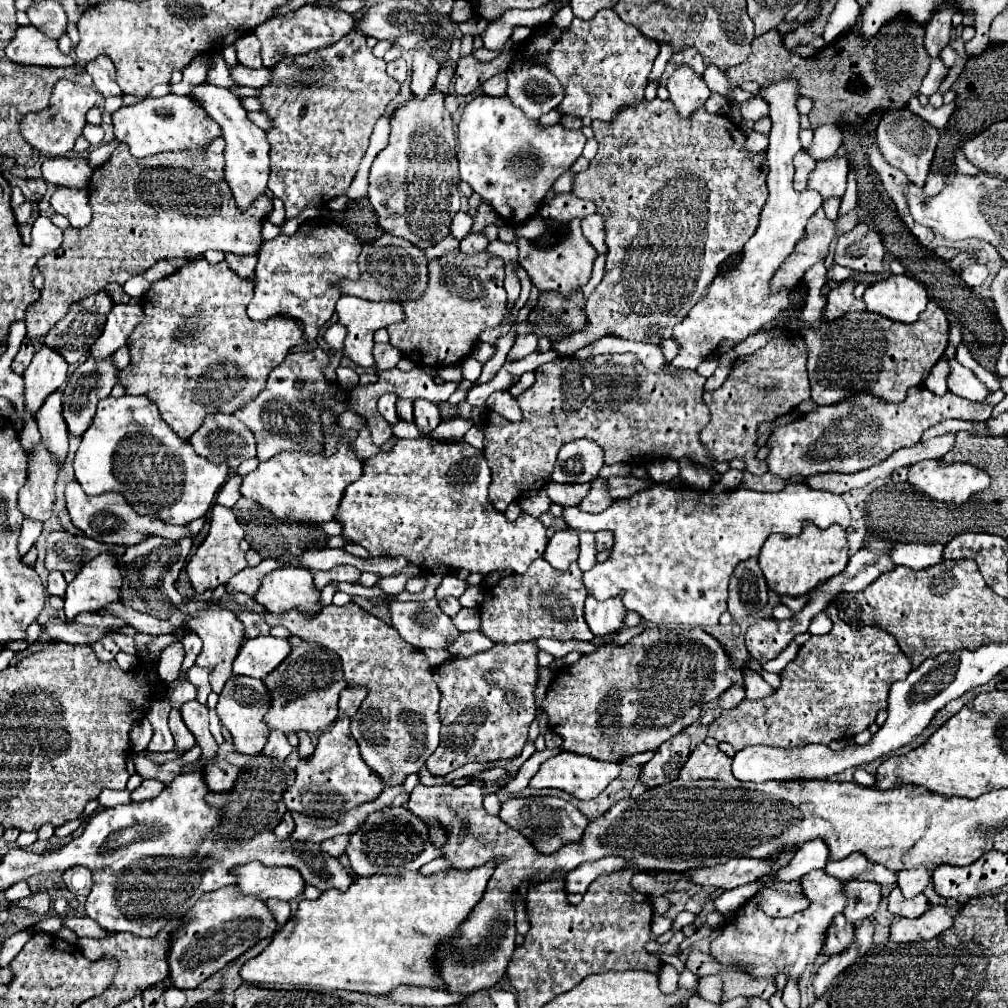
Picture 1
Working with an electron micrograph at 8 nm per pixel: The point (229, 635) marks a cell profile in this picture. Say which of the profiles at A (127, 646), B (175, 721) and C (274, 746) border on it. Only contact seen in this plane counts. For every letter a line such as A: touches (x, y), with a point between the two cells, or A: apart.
A: apart
B: apart
C: apart

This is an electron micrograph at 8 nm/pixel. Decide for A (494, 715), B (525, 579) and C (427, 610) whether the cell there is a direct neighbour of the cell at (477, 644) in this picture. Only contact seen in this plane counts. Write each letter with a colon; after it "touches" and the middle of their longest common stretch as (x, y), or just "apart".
A: touches (473, 653)
B: touches (486, 636)
C: touches (453, 640)

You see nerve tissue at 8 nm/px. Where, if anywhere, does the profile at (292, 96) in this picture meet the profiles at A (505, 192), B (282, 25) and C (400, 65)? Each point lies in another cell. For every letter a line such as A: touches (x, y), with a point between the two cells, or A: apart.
A: apart
B: touches (313, 51)
C: touches (391, 76)

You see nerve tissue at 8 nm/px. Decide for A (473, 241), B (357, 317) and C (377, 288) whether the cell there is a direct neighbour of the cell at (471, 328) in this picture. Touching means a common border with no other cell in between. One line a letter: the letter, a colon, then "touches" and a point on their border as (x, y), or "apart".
A: touches (470, 255)
B: touches (403, 319)
C: touches (425, 287)

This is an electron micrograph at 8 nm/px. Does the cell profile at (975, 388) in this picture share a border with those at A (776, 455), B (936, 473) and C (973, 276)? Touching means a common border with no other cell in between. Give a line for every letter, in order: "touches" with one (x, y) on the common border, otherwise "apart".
A: touches (964, 397)
B: apart
C: apart

